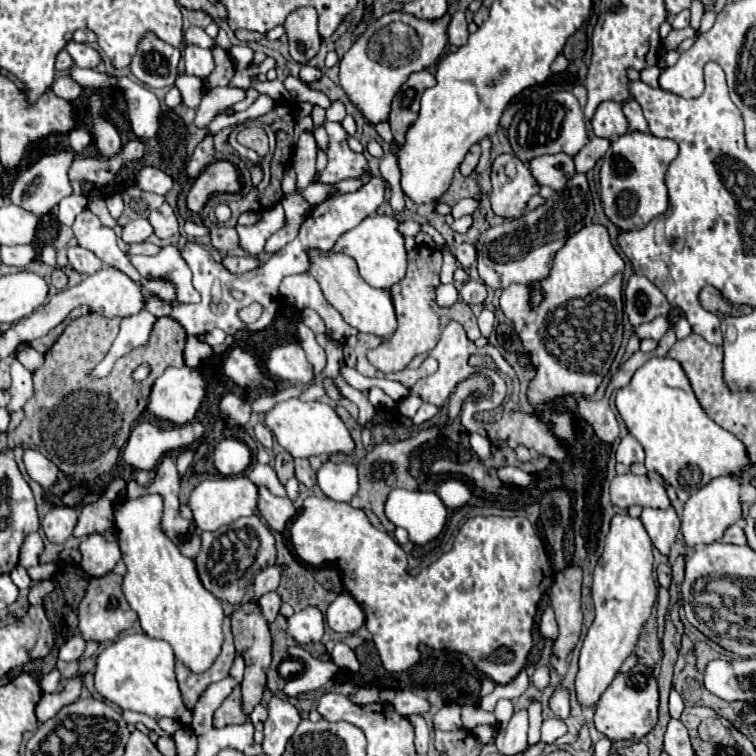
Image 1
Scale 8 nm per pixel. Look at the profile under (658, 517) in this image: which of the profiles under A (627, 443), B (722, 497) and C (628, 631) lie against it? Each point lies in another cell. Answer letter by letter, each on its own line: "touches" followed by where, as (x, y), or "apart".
A: apart
B: touches (680, 526)
C: touches (646, 530)

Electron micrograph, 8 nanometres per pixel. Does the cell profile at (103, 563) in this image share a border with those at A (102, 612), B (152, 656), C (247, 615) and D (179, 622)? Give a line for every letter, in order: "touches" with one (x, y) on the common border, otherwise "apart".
A: touches (102, 575)
B: apart
C: apart
D: touches (119, 548)

